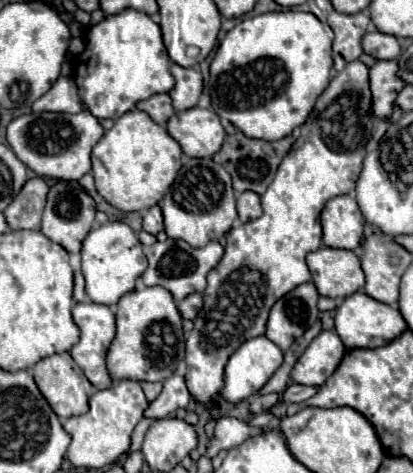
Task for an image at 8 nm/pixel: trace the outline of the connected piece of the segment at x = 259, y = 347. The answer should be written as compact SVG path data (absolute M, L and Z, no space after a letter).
M264 335L252 337L244 341L228 359L224 367L224 387L220 389L220 397L226 399L228 403L240 403L256 395L266 381L274 375L274 371L282 365L282 351Z

